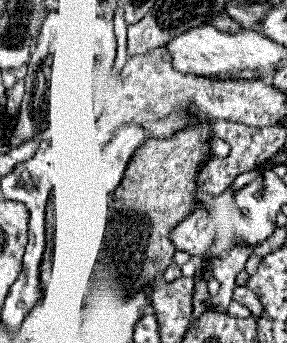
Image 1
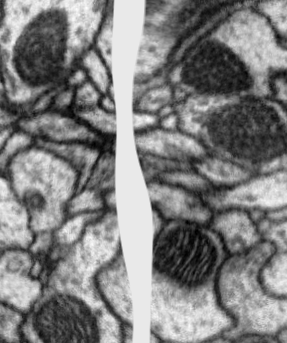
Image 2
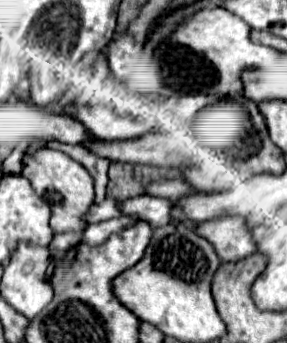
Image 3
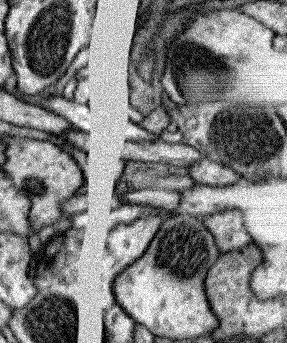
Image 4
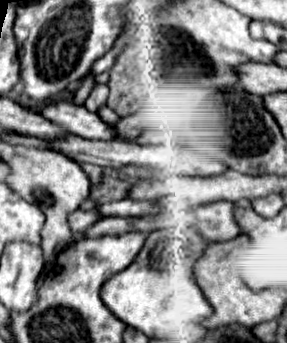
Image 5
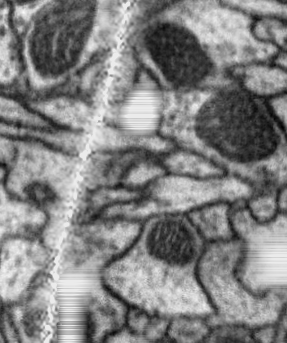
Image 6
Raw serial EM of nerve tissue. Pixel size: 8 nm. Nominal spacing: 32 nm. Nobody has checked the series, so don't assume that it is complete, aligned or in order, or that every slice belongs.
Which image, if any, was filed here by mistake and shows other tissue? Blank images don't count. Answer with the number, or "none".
1

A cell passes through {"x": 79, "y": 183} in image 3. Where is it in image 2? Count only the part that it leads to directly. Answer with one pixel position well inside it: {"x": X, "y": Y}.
{"x": 49, "y": 187}

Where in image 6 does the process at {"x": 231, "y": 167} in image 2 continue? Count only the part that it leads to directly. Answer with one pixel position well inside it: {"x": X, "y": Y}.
{"x": 181, "y": 162}

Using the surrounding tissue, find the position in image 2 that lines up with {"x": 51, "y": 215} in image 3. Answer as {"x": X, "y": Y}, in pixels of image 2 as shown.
{"x": 30, "y": 218}

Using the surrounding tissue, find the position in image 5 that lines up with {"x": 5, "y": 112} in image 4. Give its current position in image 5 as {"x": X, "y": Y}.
{"x": 8, "y": 121}

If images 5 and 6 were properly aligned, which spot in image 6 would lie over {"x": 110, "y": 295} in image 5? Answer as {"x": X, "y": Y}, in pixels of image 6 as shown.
{"x": 114, "y": 280}

